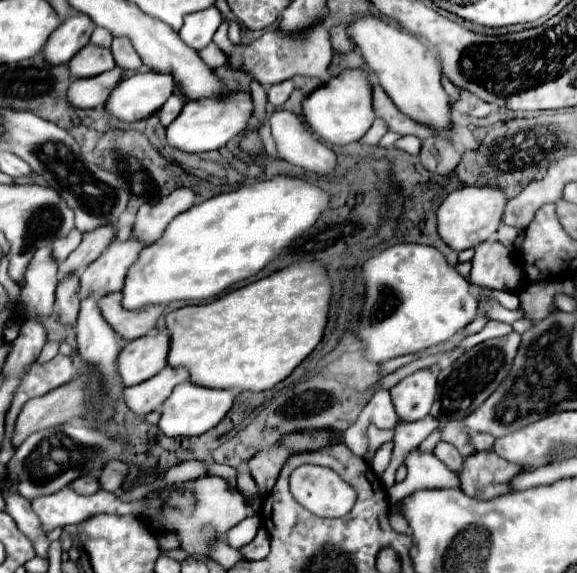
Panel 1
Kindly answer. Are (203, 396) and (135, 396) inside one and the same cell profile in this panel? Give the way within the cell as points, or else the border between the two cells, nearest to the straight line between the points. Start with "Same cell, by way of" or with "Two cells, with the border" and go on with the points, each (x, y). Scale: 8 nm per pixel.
Two cells, with the border (160, 411), (166, 399), (172, 394), (172, 391), (178, 385), (190, 380)

